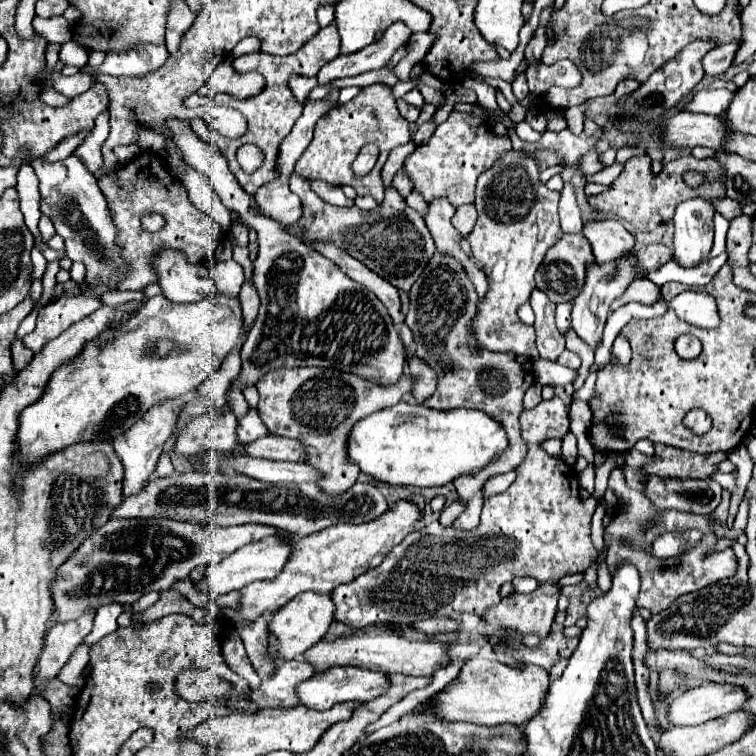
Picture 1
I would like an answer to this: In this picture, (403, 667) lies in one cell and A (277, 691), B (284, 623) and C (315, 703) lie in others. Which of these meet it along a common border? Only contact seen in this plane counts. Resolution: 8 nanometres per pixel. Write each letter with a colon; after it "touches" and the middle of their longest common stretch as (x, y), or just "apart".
A: touches (309, 664)
B: touches (312, 645)
C: touches (353, 666)

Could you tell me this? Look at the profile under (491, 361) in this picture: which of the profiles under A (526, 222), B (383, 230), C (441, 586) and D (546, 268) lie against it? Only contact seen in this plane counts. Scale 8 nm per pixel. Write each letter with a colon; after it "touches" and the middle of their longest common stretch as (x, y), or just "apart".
A: touches (477, 341)
B: touches (423, 269)
C: touches (523, 440)
D: apart

